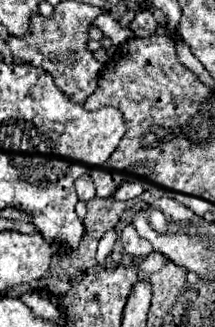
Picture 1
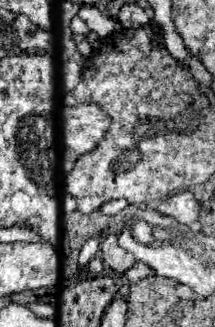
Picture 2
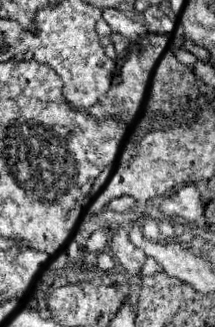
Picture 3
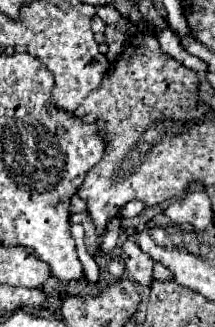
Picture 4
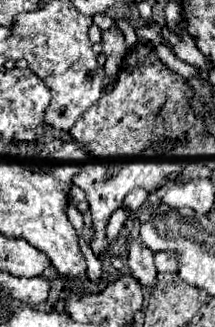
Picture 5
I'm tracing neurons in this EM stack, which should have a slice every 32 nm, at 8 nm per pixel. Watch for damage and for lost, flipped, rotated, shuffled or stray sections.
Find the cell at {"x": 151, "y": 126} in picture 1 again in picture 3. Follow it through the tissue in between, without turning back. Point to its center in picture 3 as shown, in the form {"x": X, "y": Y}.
{"x": 160, "y": 132}

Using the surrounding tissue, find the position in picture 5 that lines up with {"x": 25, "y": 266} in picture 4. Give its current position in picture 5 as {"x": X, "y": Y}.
{"x": 26, "y": 254}

